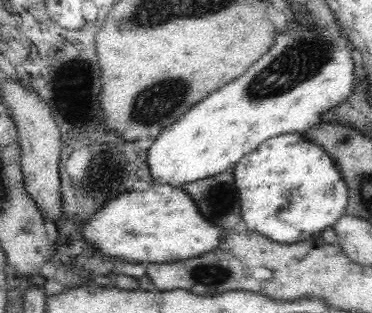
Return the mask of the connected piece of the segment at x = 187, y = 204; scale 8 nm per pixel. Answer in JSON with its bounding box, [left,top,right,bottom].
[81,183,226,263]

